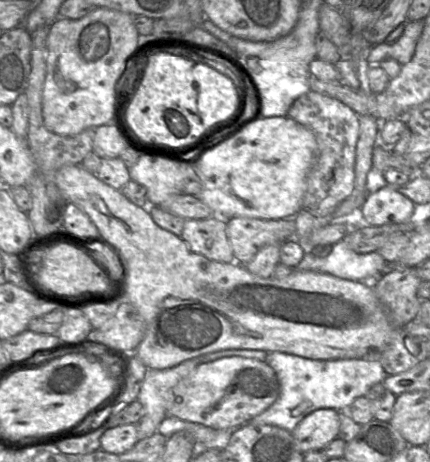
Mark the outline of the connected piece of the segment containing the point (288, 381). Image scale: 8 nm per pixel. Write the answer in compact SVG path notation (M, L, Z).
M228 349L208 353L198 358L202 363L224 357L243 357L265 361L276 373L280 392L276 401L250 422L277 426L292 431L308 414L324 408L342 410L356 398L364 396L375 384L388 376L377 359L313 360L283 352L266 352L252 349Z

